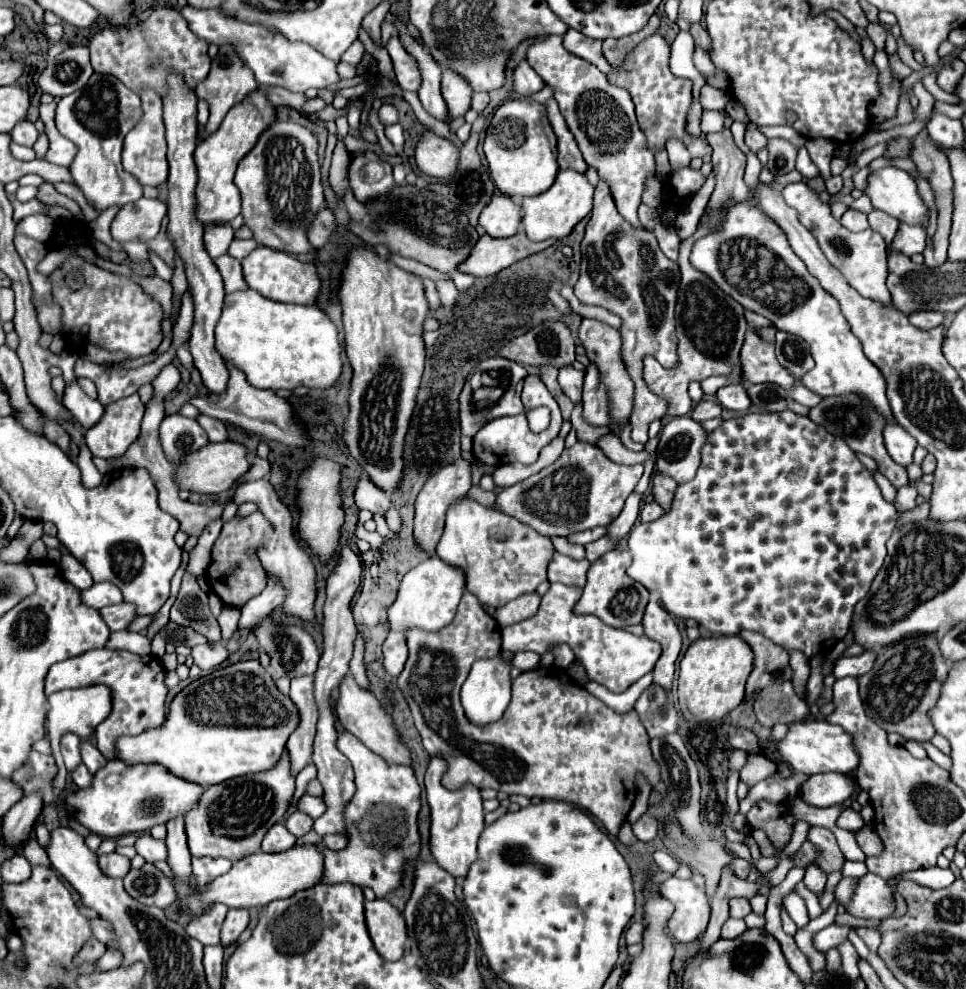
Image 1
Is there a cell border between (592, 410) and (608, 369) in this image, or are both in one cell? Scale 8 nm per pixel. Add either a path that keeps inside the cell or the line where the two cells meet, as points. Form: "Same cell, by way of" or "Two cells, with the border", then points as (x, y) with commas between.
Two cells, with the border (590, 363), (597, 365), (599, 371), (599, 380), (602, 381), (602, 385), (606, 388), (607, 391), (607, 400), (609, 401), (610, 405), (609, 426)

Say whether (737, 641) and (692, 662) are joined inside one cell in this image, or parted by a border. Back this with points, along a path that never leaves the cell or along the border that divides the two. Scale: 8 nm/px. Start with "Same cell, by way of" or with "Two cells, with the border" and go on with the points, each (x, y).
Same cell, by way of (720, 653)

